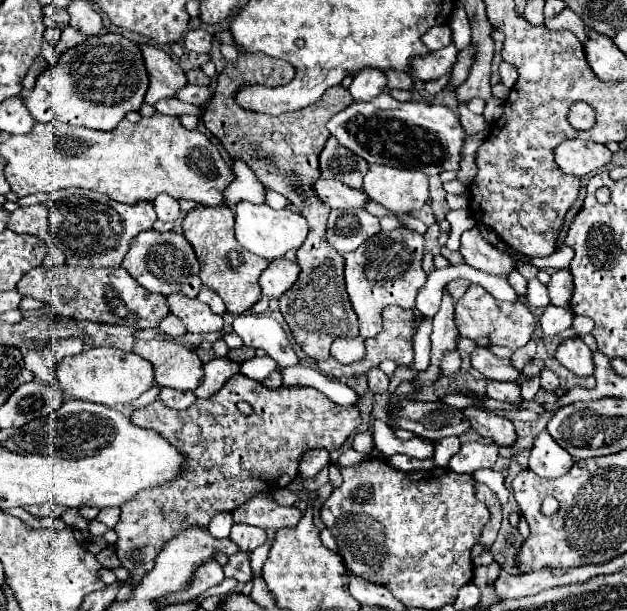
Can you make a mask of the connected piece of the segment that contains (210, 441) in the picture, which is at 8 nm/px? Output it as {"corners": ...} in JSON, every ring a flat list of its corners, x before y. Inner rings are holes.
{"corners":[[237,373,231,379,225,381,225,385,207,399,197,399,187,411,175,411,165,407,159,399,147,407,135,409,131,413,131,423,139,425,143,429,155,429,161,437,167,437,175,449,181,453,187,453,187,465,183,465,183,473,175,477,175,481,167,481,167,485,157,485,155,489,143,489,139,491,127,505,121,505,121,517,115,525,117,533,117,557,121,559,121,565,131,573,131,577,125,581,131,587,135,587,143,573,155,565,155,557,175,533,181,533,183,529,189,529,191,525,201,525,201,529,209,527,209,521,219,513,231,513,257,493,271,493,279,487,287,487,297,477,297,463,305,451,311,449,327,449,335,451,339,449,345,439,355,431,355,427,361,423,357,407,339,407,333,401,329,401,323,393,319,393,313,387,277,387,267,389,265,385],[247,401,253,407,251,415,243,415,235,403]]}

